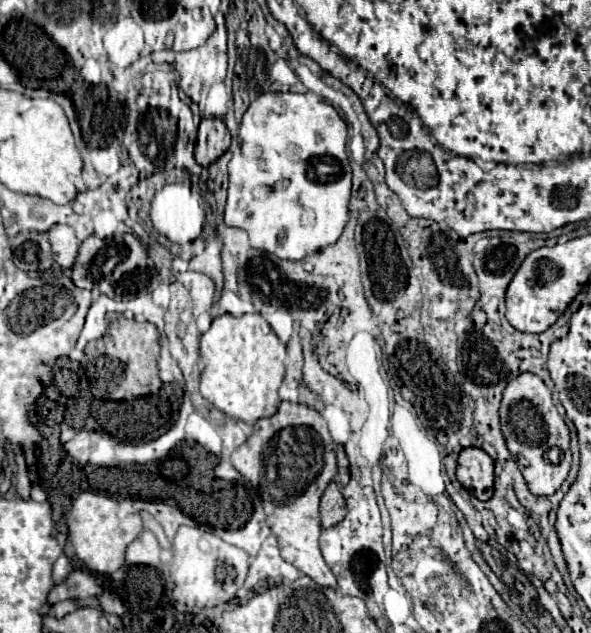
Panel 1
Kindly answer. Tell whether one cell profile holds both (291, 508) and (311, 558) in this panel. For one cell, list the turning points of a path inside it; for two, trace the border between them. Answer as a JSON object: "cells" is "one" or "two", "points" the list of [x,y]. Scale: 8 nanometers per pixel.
{"cells":"one","points":[[305,547]]}

